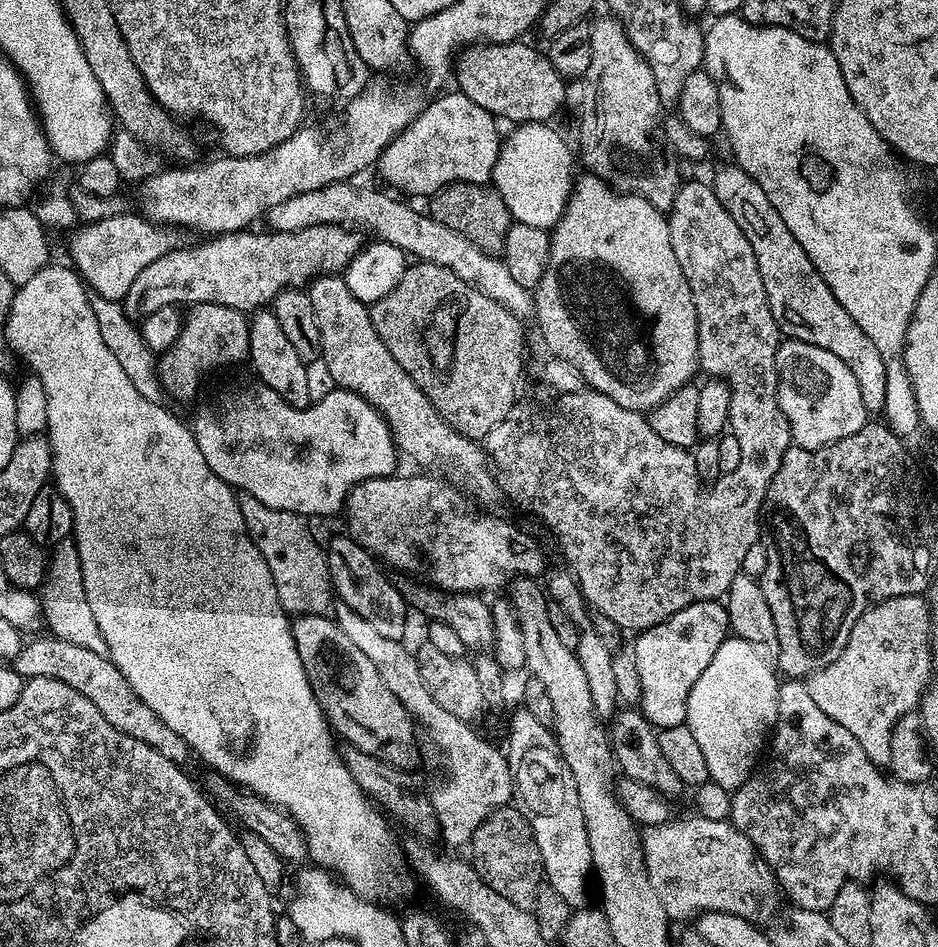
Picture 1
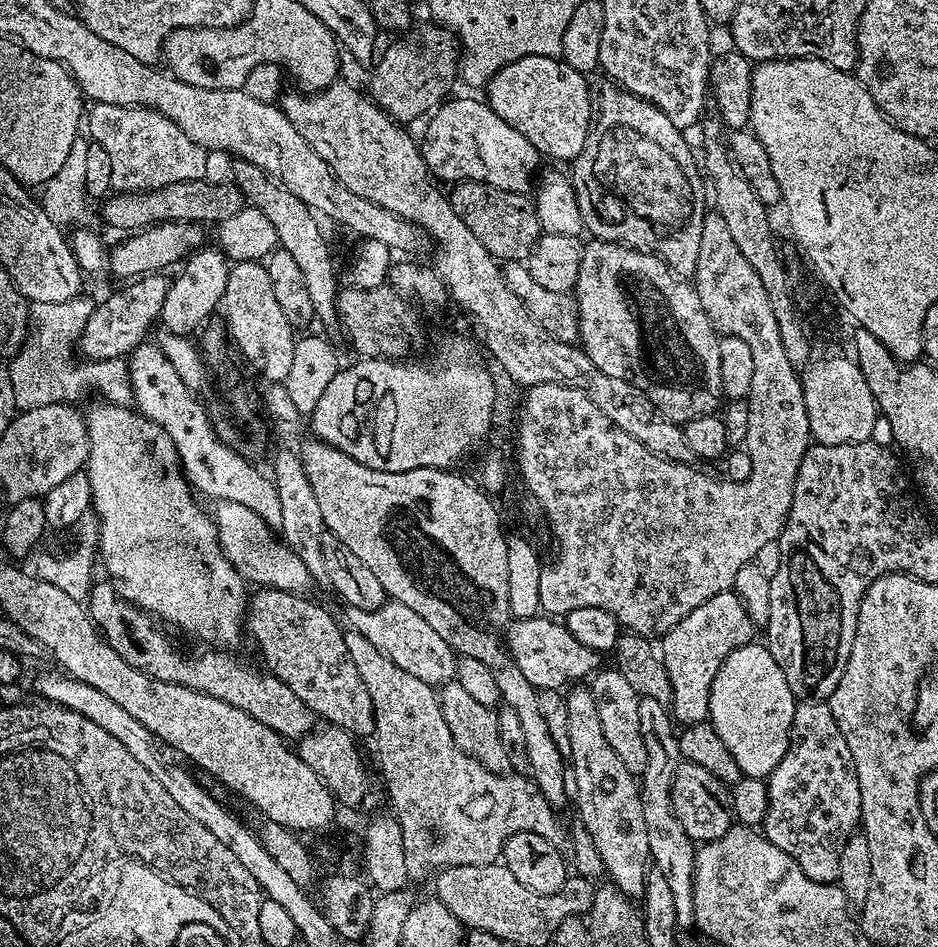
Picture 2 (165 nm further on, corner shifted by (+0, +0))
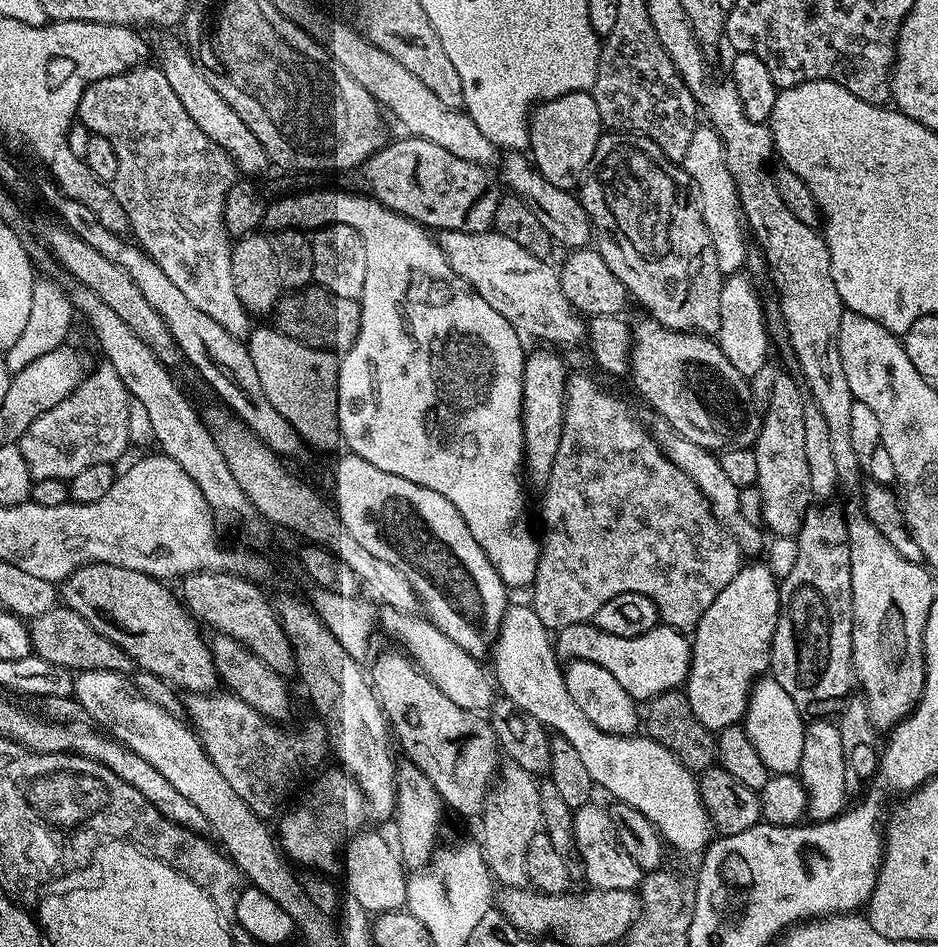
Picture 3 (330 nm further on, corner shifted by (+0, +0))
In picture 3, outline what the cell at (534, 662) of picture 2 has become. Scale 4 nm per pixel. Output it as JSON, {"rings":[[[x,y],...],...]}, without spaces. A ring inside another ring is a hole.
{"rings":[[[595,623],[571,624],[559,629],[554,636],[554,649],[561,661],[585,660],[594,662],[594,666],[602,666],[637,702],[647,702],[663,692],[679,689],[688,679],[688,667],[692,661],[692,646],[689,637],[679,628],[657,626],[646,630],[646,634],[638,634],[638,638],[618,638],[618,634],[606,634],[606,630],[598,630]]]}

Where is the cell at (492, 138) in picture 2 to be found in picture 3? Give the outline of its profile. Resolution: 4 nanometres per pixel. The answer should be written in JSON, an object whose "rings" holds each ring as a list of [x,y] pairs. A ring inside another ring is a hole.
{"rings":[[[512,150],[505,156],[508,157],[504,161],[501,159],[498,164],[498,169],[500,168],[501,174],[504,175],[504,184],[508,187],[505,189],[511,195],[524,200],[526,206],[530,206],[530,210],[534,210],[538,222],[546,226],[546,234],[550,234],[552,241],[569,250],[589,247],[593,243],[592,220],[580,205],[579,195],[567,188],[554,186],[554,182],[546,182],[546,178],[542,178],[542,174],[527,155]]]}

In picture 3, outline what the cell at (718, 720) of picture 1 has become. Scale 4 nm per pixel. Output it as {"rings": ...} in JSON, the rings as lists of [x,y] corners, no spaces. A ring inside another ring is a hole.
{"rings":[[[765,674],[753,683],[742,726],[750,742],[754,742],[758,754],[762,754],[762,762],[766,762],[769,773],[799,773],[806,727],[806,720],[800,717],[800,712],[801,709],[794,702],[794,698],[790,698],[790,694],[786,694],[786,690],[778,686],[775,676]]]}

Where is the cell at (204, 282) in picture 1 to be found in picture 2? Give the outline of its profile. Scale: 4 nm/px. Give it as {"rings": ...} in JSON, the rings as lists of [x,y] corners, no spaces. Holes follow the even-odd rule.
{"rings":[[[149,274],[136,278],[127,285],[125,292],[115,292],[97,303],[84,336],[78,343],[79,351],[90,360],[108,360],[127,357],[140,344],[145,343],[148,331],[160,319],[162,302],[166,302],[166,290],[170,283],[164,274]]]}

